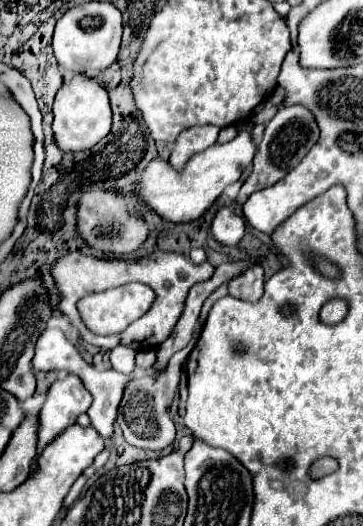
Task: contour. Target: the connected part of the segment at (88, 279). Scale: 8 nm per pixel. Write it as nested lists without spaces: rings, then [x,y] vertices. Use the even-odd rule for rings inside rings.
[[[72,252],[72,254],[56,258],[56,262],[50,268],[54,284],[60,290],[58,310],[70,320],[72,326],[78,328],[84,342],[94,344],[94,346],[104,348],[104,350],[112,350],[118,344],[128,346],[132,342],[142,342],[142,344],[148,344],[148,346],[160,346],[170,336],[176,322],[180,320],[182,310],[184,310],[184,302],[188,298],[188,292],[190,292],[192,284],[210,280],[212,272],[214,272],[214,268],[208,266],[208,264],[194,266],[184,254],[168,254],[168,252],[154,252],[152,256],[142,258],[142,260],[100,260],[100,258],[86,256],[82,252]],[[128,282],[142,282],[156,292],[156,302],[152,304],[150,312],[146,316],[142,316],[140,320],[136,320],[134,324],[130,324],[122,334],[112,334],[112,336],[92,334],[82,324],[82,320],[78,316],[78,310],[76,310],[76,302],[86,294],[104,292],[108,288],[116,288],[116,286],[128,284]]]

